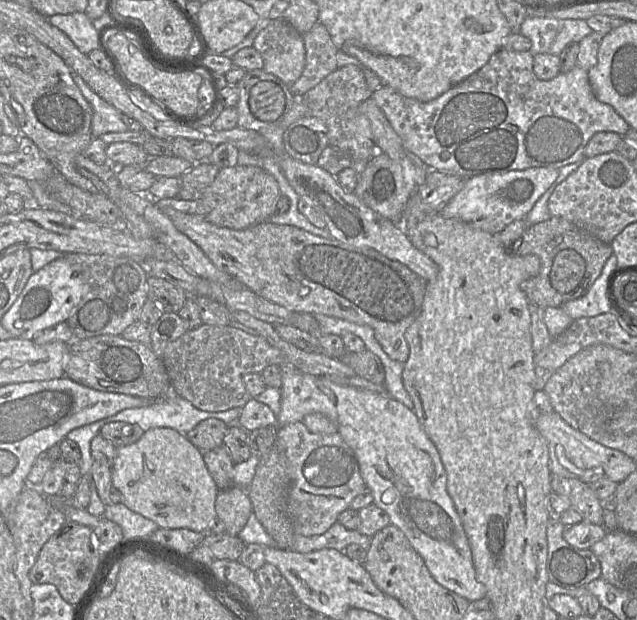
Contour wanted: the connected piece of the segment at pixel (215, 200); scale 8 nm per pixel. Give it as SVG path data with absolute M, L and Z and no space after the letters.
M235 165L222 168L200 198L201 216L219 227L246 229L269 221L275 214L275 204L279 196L280 190L276 179L260 167Z

